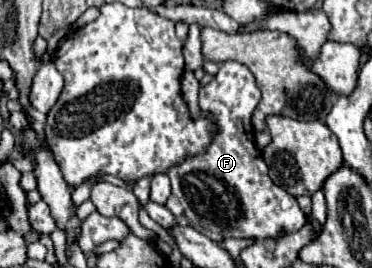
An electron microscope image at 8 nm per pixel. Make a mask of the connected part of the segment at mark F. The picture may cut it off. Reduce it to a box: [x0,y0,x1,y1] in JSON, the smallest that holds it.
[166,62,306,242]

